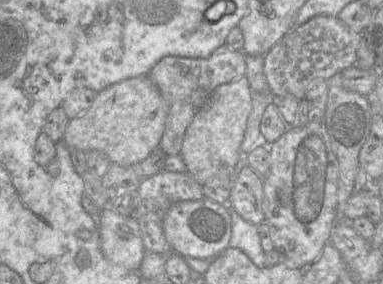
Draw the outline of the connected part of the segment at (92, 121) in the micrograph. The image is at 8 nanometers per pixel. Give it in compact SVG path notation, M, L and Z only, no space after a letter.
M149 75L128 78L97 92L91 107L81 115L69 120L63 141L69 149L78 149L84 152L101 151L112 164L135 166L159 148L168 112L168 102Z

